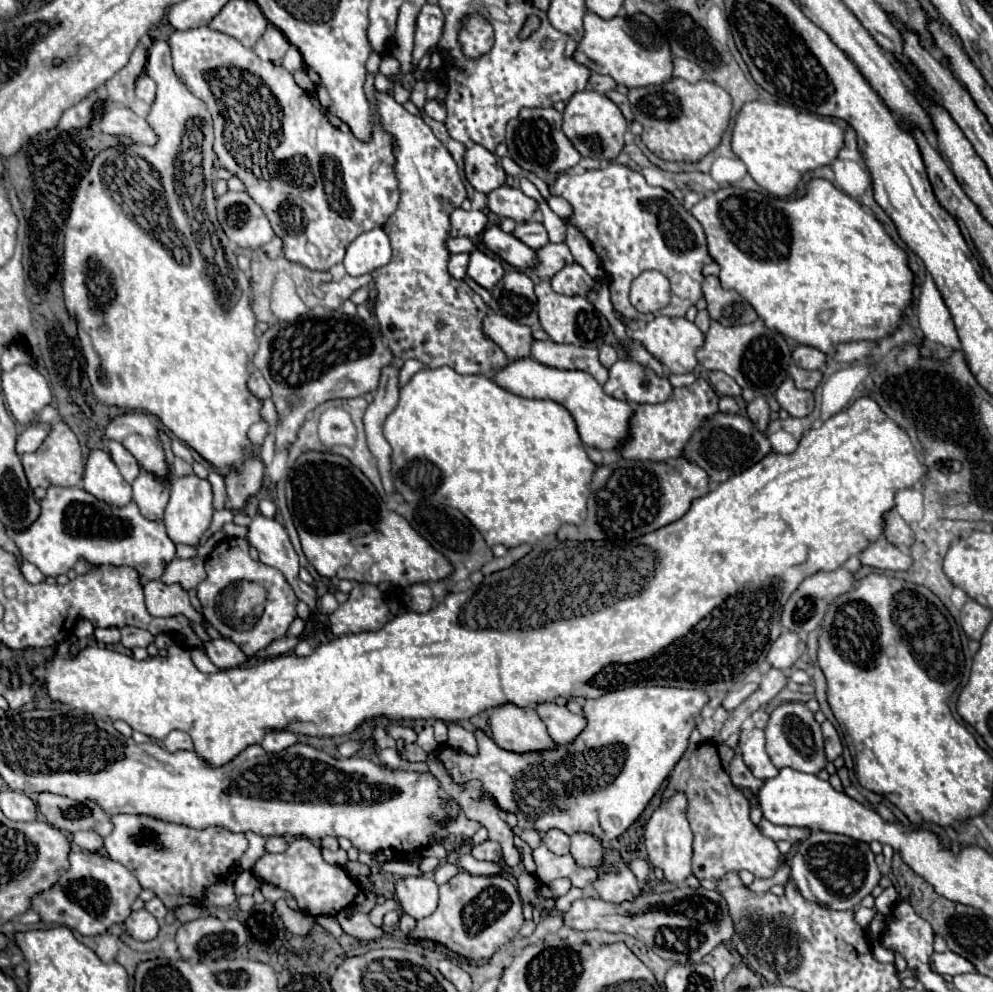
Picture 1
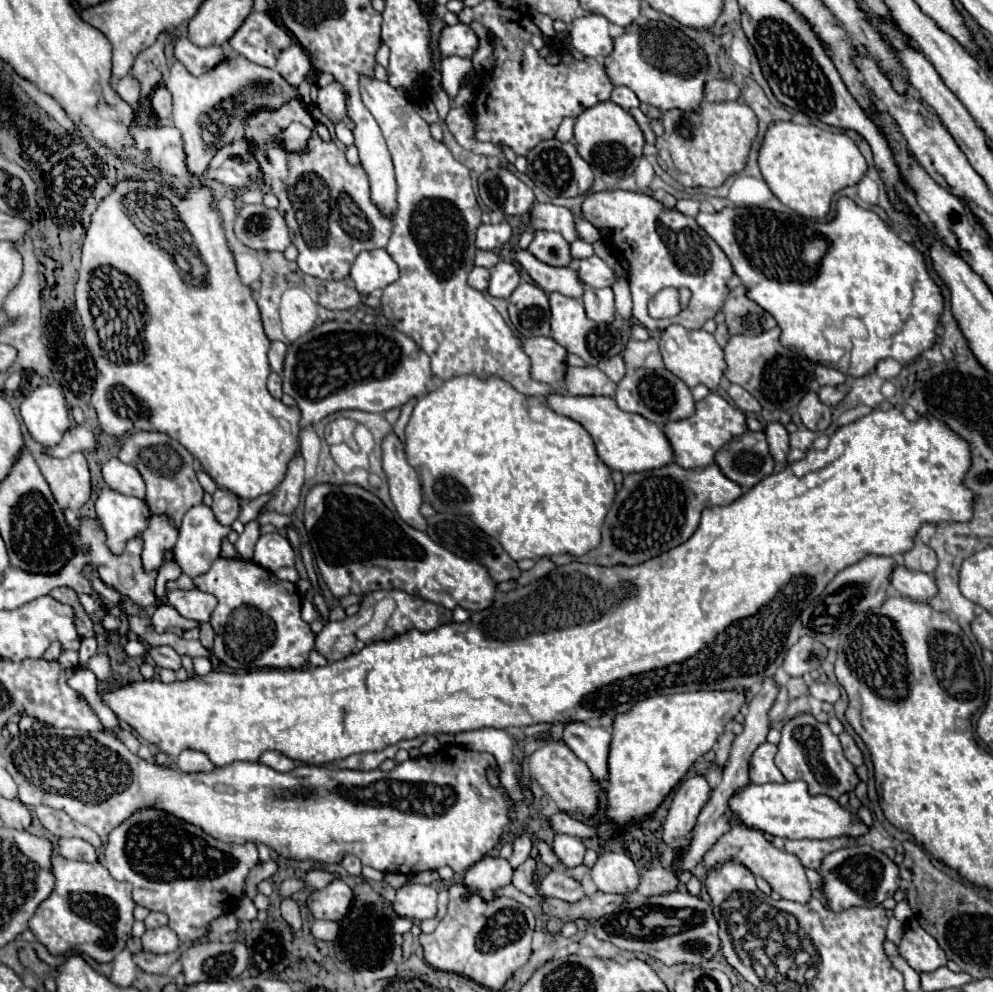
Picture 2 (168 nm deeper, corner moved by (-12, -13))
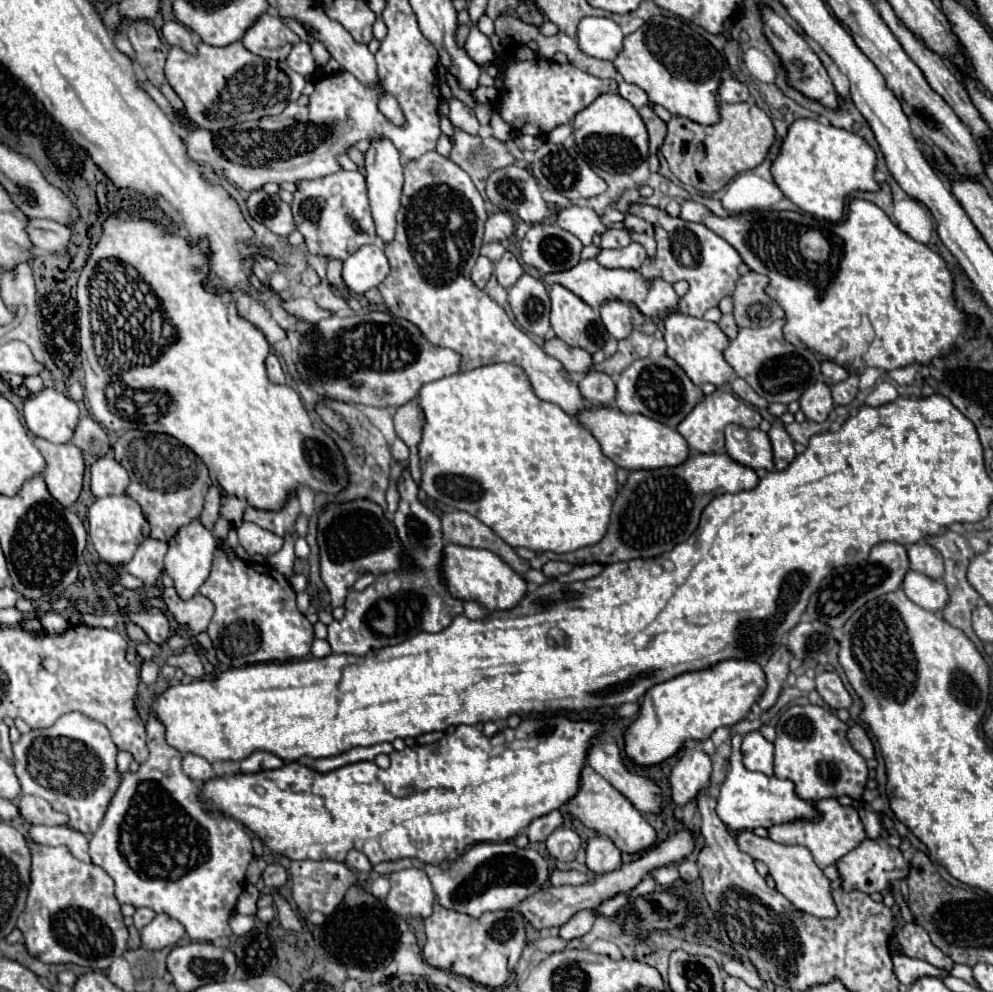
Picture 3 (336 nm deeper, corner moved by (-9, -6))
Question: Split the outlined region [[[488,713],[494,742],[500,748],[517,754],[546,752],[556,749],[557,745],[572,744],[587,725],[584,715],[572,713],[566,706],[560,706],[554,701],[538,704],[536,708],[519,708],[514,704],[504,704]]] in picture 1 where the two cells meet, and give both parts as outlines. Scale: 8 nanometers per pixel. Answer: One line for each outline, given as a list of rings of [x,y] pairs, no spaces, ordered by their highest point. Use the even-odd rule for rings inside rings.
[[[554,701],[538,704],[535,710],[557,745],[572,744],[587,725],[584,715],[572,713],[566,706],[560,706]]]
[[[504,704],[488,713],[494,742],[500,748],[517,754],[557,748],[535,708]]]

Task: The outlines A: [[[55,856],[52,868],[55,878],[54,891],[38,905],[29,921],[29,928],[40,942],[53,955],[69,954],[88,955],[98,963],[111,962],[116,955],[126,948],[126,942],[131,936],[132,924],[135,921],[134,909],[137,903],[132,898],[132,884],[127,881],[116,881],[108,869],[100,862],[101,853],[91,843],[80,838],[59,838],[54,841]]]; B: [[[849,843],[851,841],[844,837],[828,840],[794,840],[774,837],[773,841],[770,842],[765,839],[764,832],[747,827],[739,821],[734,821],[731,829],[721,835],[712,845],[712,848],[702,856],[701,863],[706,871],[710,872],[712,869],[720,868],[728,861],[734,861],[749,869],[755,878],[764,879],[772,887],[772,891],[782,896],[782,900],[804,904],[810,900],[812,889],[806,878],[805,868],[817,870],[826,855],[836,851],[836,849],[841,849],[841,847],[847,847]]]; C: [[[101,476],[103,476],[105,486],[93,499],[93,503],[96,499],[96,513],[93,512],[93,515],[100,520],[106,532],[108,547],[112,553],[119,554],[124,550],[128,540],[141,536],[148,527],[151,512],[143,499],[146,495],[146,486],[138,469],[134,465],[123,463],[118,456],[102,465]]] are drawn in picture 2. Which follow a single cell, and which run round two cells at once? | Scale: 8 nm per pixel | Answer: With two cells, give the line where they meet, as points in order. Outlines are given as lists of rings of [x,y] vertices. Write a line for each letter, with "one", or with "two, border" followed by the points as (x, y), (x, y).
A: two, border (56, 853), (68, 859), (85, 862), (99, 861)
B: two, border (770, 842), (785, 852), (793, 854), (805, 867)
C: two, border (105, 486), (107, 485), (120, 492), (142, 498)

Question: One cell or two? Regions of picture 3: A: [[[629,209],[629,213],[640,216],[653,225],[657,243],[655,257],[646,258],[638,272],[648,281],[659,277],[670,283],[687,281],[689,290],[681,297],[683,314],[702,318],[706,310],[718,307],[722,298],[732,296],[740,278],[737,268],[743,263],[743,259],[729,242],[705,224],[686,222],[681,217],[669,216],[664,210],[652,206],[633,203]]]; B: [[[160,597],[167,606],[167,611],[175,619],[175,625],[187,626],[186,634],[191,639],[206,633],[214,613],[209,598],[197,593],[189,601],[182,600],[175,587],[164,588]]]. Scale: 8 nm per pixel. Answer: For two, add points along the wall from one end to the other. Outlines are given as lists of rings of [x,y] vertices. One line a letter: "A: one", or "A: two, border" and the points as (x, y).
A: one
B: one

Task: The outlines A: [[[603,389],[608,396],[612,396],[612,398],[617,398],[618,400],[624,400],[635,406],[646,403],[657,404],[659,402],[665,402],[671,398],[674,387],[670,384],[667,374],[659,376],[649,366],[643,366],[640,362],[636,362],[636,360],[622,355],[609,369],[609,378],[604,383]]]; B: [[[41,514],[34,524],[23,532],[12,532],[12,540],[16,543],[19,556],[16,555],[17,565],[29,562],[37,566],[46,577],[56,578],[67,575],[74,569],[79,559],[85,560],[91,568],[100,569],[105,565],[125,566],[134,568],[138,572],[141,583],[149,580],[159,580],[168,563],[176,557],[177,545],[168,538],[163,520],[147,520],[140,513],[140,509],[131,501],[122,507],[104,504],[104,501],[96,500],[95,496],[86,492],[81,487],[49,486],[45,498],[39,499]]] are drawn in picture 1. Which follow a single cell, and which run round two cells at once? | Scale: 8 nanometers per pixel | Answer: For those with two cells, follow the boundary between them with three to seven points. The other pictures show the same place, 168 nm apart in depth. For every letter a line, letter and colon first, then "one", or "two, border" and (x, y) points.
A: one
B: one

